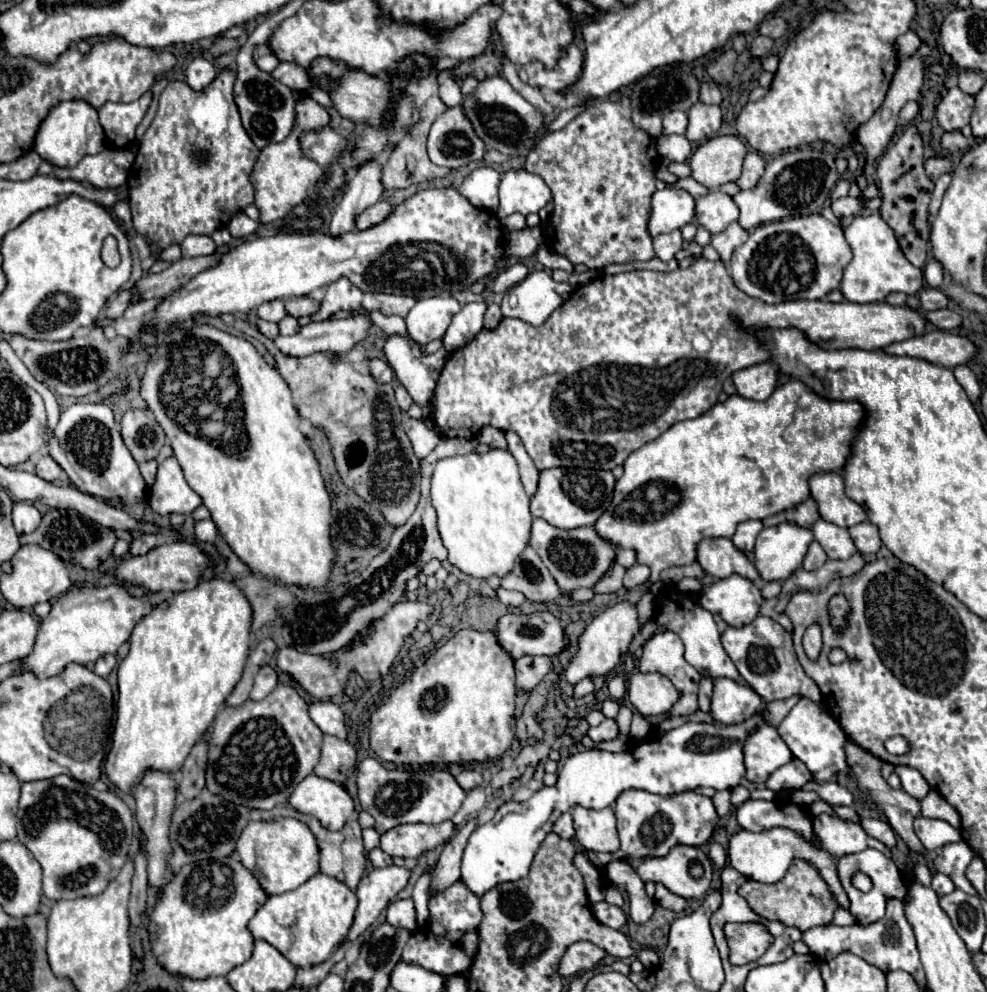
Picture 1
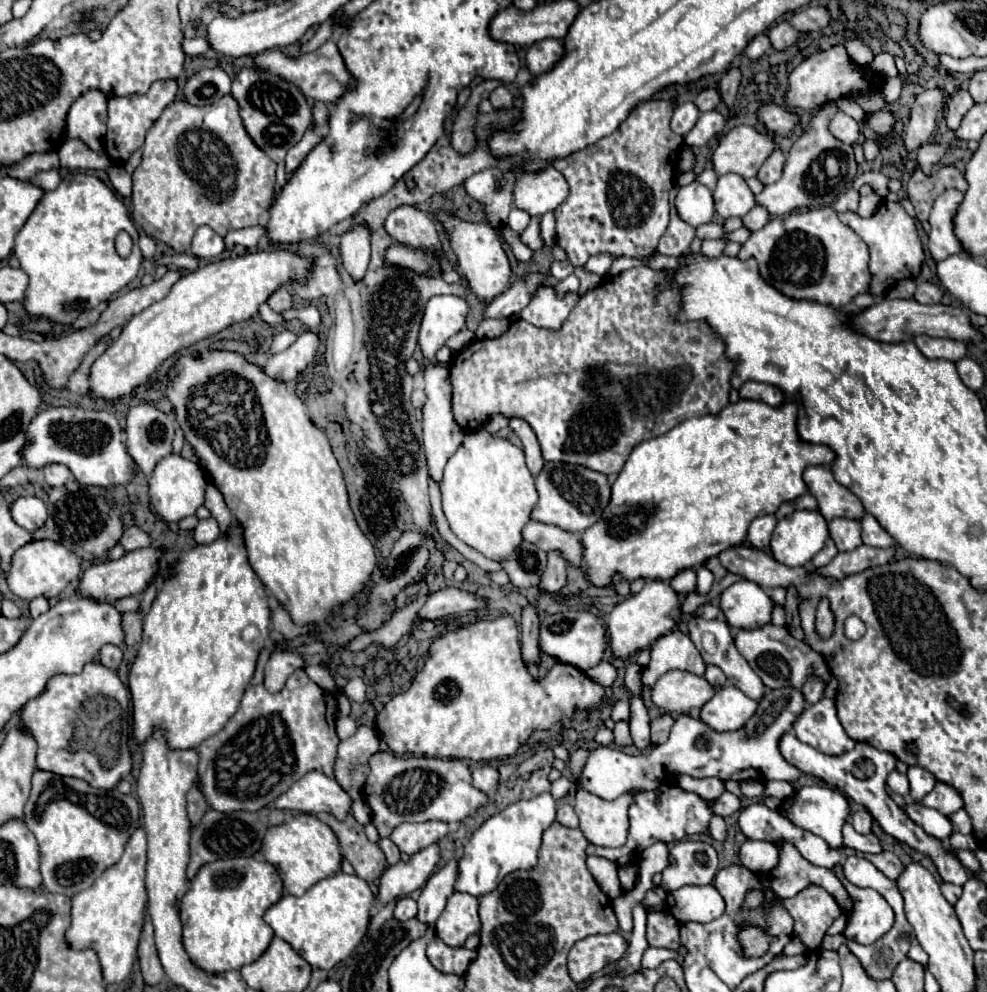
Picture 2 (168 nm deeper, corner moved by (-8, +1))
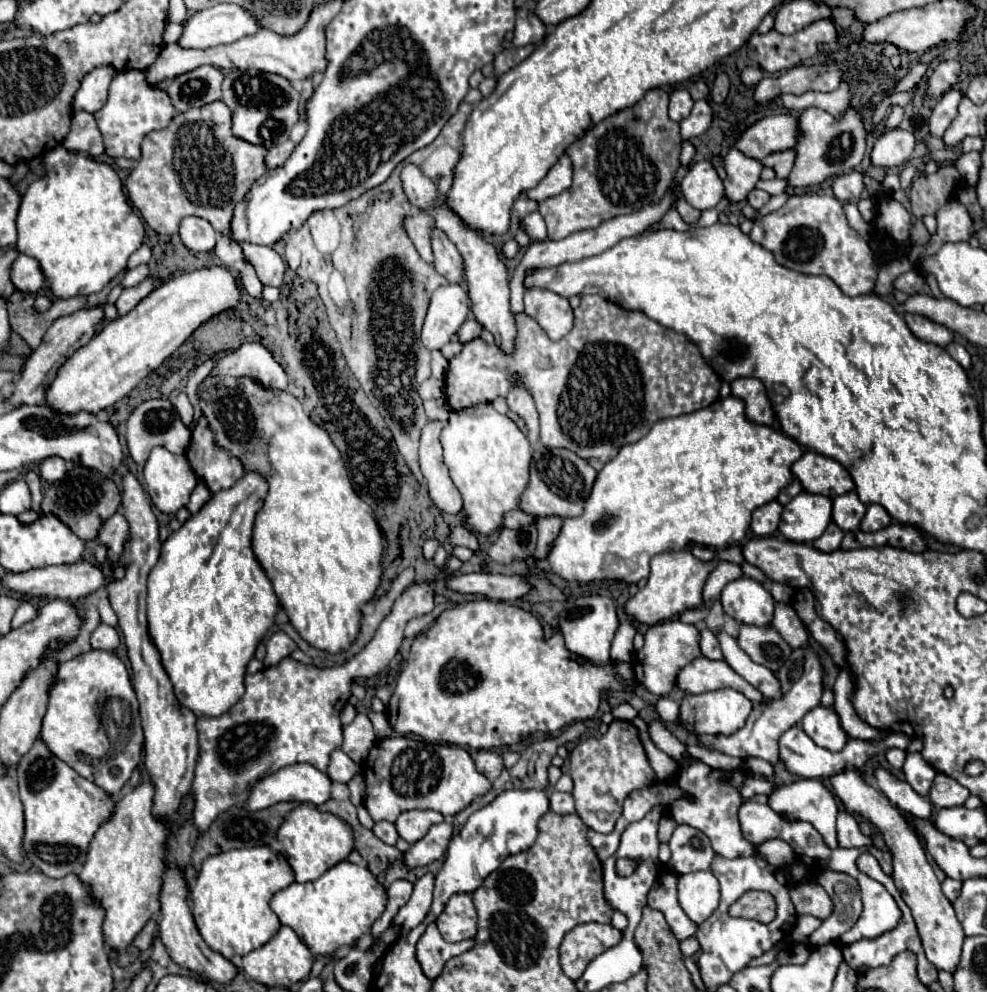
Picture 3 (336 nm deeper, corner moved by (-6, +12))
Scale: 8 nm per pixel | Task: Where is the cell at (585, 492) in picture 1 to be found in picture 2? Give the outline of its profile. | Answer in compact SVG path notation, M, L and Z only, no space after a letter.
M544 463L540 475L536 475L536 491L540 499L530 513L530 519L556 525L570 533L582 533L594 525L610 501L610 483L602 473L570 463Z

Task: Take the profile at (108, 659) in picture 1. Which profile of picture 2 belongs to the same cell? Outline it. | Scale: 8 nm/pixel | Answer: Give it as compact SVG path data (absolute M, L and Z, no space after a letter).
M108 643L108 645L104 645L100 649L100 663L106 665L108 669L114 669L116 671L118 665L120 665L120 661L122 661L122 651L120 651L118 645Z

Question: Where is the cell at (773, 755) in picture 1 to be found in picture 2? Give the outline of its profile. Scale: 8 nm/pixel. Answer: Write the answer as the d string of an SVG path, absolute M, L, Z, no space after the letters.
M786 733L786 735L782 737L782 741L780 741L780 753L782 753L782 757L784 757L790 765L798 767L804 775L812 775L812 777L816 777L816 779L822 779L822 781L828 783L830 787L836 787L838 791L842 791L844 795L848 795L848 797L850 797L852 801L856 801L858 805L866 807L866 809L870 811L870 815L880 823L880 827L882 827L888 835L896 837L898 841L906 843L908 847L912 847L912 849L916 849L916 851L920 851L920 853L926 853L926 855L932 859L934 867L938 869L942 881L952 883L952 885L964 885L964 883L970 879L968 869L956 859L956 855L954 855L950 849L946 849L940 839L926 835L924 829L922 829L920 825L916 825L916 823L890 799L890 795L886 793L886 777L888 777L888 775L894 771L894 767L896 767L896 757L894 757L892 753L878 751L878 749L874 749L874 747L868 745L868 743L856 743L856 747L854 747L852 751L848 751L848 753L844 753L844 755L838 755L838 757L830 757L830 755L824 755L824 753L816 751L814 747L810 747L810 745L806 745L806 743L802 743L802 741L798 741L794 733Z

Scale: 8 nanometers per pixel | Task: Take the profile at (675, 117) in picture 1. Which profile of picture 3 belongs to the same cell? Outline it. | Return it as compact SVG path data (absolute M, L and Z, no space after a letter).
M674 90L670 94L670 118L674 122L680 122L686 116L690 116L692 106L694 106L694 100L688 90Z

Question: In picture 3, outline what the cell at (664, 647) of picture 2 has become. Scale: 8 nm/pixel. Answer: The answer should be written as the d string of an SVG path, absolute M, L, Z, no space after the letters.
M668 620L656 626L650 626L644 634L644 646L636 652L636 664L638 664L638 680L644 688L648 688L652 694L664 696L674 686L676 674L694 658L700 656L700 632L694 624L684 624L680 620Z

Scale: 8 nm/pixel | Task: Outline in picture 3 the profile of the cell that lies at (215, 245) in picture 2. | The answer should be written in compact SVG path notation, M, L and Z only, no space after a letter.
M188 216L180 224L180 240L198 252L208 252L216 244L216 230L210 226L208 220L198 216Z

